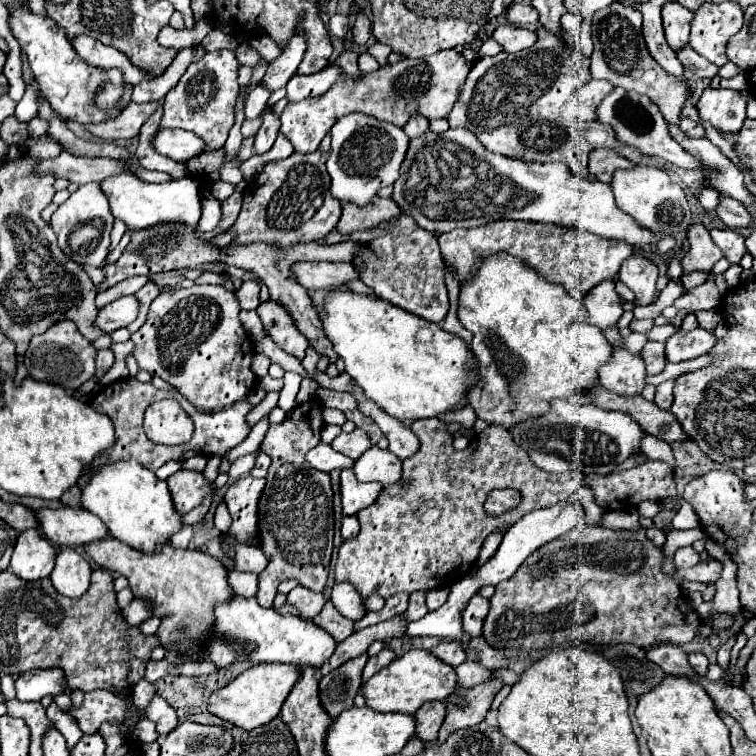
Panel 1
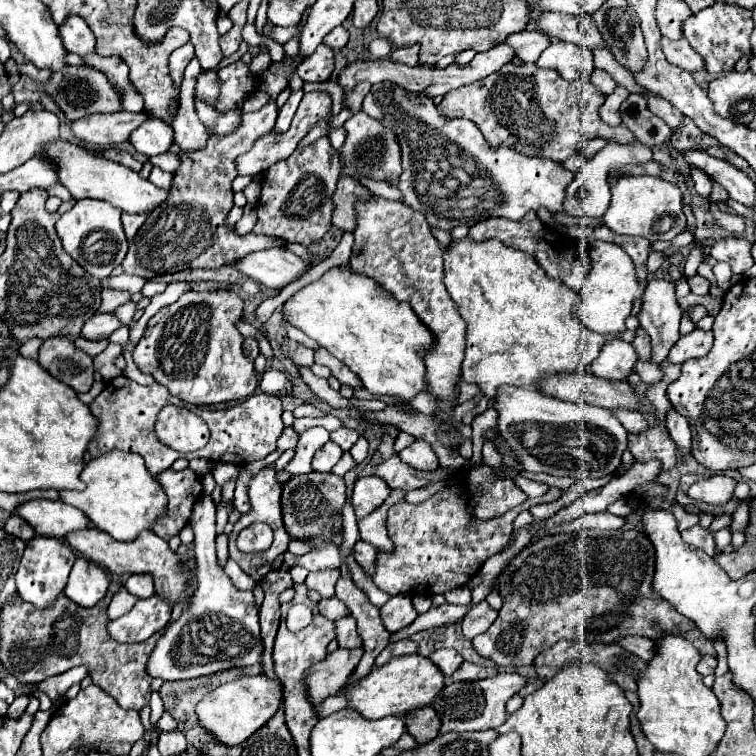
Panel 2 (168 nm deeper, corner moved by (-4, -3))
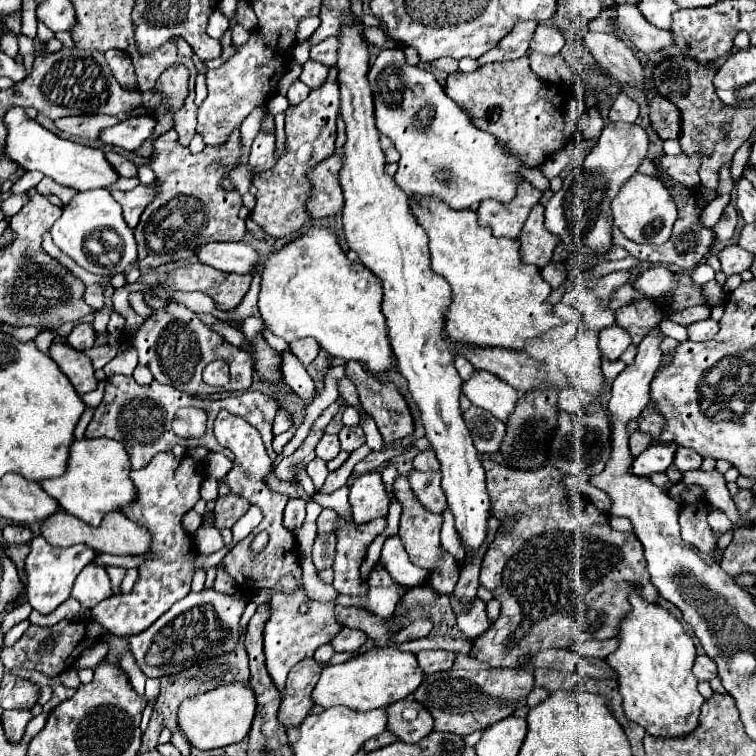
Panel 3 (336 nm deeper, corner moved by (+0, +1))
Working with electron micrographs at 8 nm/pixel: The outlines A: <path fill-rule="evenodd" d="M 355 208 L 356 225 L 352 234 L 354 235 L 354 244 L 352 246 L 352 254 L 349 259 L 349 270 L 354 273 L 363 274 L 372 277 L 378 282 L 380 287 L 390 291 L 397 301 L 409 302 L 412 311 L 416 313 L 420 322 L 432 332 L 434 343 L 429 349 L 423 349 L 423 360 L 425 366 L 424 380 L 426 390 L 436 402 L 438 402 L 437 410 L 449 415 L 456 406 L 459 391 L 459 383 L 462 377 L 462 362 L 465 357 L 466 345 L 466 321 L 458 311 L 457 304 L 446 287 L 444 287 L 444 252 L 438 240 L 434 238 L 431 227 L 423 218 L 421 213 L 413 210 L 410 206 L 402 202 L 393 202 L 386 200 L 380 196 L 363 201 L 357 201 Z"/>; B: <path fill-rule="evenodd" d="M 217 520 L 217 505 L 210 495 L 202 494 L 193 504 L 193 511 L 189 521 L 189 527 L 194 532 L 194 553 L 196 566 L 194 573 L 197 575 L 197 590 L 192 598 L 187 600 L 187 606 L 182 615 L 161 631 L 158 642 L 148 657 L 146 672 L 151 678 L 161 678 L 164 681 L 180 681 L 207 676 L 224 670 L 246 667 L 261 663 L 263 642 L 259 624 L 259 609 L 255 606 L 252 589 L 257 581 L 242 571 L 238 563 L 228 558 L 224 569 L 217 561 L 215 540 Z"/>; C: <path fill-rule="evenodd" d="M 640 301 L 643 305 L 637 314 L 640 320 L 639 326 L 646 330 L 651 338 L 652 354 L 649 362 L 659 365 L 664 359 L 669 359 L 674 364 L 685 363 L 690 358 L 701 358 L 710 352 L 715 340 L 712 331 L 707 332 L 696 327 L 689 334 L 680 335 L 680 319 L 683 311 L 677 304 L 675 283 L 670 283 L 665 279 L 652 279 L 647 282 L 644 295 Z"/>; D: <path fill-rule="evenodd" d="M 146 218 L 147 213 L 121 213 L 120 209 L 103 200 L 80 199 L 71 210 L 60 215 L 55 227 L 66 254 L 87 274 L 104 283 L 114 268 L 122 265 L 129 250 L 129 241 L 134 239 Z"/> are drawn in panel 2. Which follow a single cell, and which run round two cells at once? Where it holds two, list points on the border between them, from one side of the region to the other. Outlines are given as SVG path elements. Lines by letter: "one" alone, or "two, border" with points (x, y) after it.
A: one
B: two, border (223, 569), (222, 571), (240, 589), (251, 590)
C: two, border (680, 335), (669, 349), (666, 355), (667, 358)
D: two, border (121, 213), (122, 228), (129, 240)

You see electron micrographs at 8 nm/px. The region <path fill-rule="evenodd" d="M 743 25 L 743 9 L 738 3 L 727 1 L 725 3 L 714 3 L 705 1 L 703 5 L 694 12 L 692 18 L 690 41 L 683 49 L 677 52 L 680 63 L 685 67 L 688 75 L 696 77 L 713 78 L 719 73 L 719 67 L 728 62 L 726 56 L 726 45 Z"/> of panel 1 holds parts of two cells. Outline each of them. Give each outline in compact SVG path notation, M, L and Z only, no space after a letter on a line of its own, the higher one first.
M705 1L694 12L689 45L713 65L722 67L728 62L726 45L743 25L743 9L738 3Z
M686 45L677 52L680 63L685 67L688 75L694 74L696 77L713 78L719 73L719 68L703 55L696 53L691 45Z

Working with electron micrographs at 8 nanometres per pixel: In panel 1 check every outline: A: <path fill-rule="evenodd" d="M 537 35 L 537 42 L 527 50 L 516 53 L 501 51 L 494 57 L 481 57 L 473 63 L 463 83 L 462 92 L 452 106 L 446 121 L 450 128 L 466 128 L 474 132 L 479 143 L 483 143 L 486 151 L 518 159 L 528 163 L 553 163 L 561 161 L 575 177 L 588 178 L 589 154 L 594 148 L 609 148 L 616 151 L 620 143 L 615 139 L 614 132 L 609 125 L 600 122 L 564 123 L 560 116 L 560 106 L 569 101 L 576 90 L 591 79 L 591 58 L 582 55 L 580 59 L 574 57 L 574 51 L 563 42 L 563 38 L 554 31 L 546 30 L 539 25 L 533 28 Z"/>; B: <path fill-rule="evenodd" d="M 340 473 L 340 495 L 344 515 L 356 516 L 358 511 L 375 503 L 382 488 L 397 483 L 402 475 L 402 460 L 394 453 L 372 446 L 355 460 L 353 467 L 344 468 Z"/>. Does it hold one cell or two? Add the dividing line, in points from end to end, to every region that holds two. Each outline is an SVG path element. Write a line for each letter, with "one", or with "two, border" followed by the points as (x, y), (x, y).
A: one
B: two, border (352, 468), (352, 472), (357, 480), (376, 481), (383, 486)

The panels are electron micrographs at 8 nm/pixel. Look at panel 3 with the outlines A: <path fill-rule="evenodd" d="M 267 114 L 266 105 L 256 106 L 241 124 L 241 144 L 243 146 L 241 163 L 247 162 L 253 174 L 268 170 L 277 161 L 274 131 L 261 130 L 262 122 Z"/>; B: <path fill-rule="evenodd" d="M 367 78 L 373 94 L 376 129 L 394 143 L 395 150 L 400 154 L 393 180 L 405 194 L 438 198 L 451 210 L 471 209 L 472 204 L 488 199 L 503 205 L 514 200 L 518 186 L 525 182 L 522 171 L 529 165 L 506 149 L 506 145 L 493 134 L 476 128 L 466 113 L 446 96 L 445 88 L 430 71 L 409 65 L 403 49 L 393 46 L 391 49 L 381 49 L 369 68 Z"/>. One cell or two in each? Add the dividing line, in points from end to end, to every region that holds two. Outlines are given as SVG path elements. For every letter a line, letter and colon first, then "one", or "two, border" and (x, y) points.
A: two, border (260, 128), (248, 149), (247, 161)
B: one

